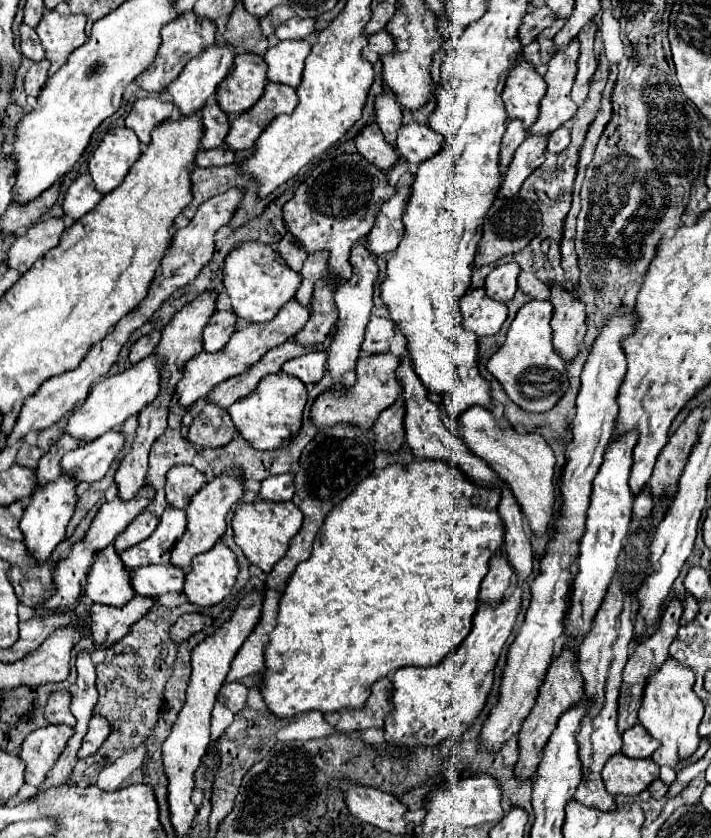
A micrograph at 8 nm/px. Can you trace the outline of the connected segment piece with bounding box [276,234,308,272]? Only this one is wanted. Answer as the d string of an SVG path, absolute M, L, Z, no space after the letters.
M284 236L278 244L276 244L276 252L280 254L280 258L294 270L300 272L302 262L306 260L306 252L300 248L300 244L296 244L296 240L292 240L292 236Z

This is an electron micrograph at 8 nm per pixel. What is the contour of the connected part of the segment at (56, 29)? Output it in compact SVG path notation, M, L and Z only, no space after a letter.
M56 10L44 12L40 24L36 26L36 32L42 40L42 46L46 48L46 58L50 60L50 76L62 68L68 60L68 56L80 48L86 40L84 34L86 20L80 14L58 14Z

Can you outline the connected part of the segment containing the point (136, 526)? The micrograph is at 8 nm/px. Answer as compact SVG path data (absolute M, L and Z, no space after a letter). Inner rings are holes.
M142 512L138 518L134 518L128 528L114 540L116 552L122 552L142 540L146 540L158 526L158 516L152 512Z

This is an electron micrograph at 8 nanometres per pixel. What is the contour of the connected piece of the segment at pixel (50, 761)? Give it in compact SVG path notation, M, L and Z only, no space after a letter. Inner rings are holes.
M52 724L30 732L22 744L20 758L26 762L26 782L40 786L62 754L68 738L72 736L72 726Z

